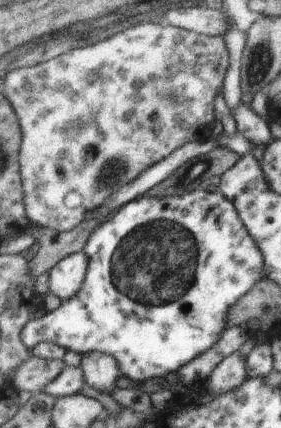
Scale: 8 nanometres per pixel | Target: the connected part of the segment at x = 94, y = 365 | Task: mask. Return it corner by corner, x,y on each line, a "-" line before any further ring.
103,351
87,353
81,365
86,372
87,386
110,395
117,390
117,380
125,375
116,356

